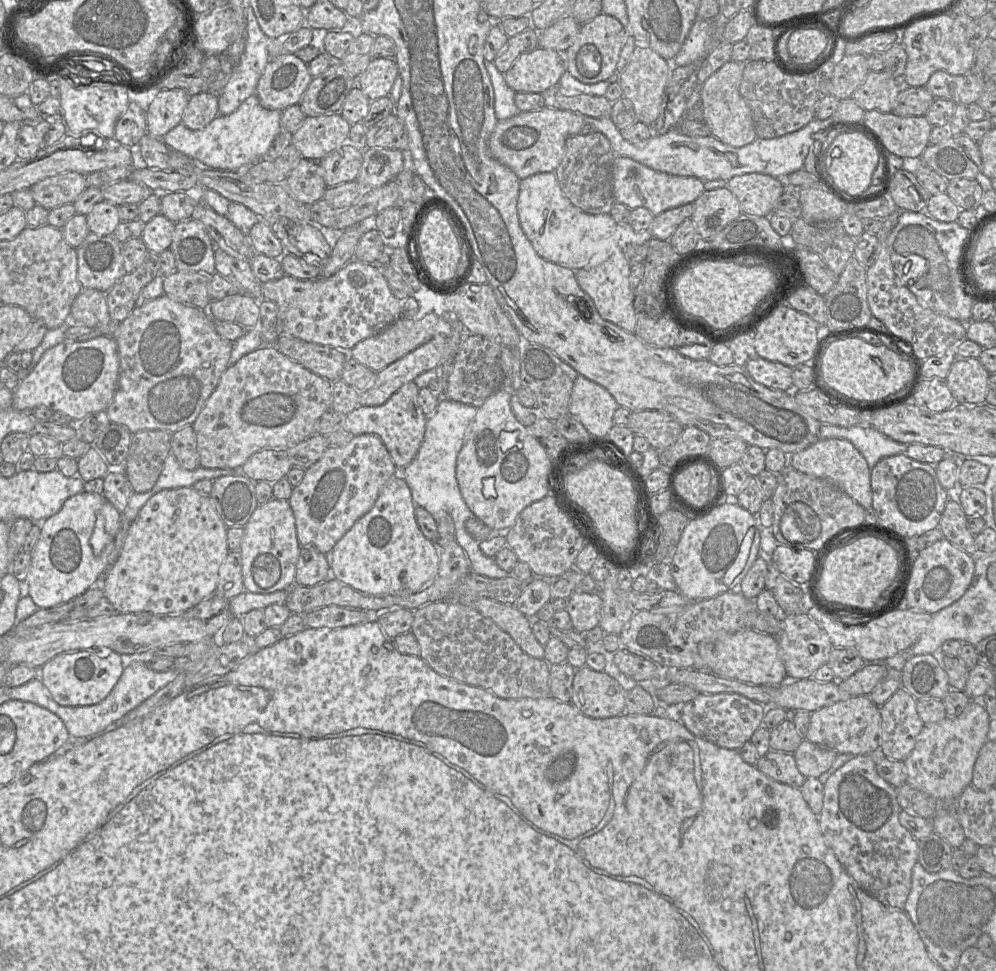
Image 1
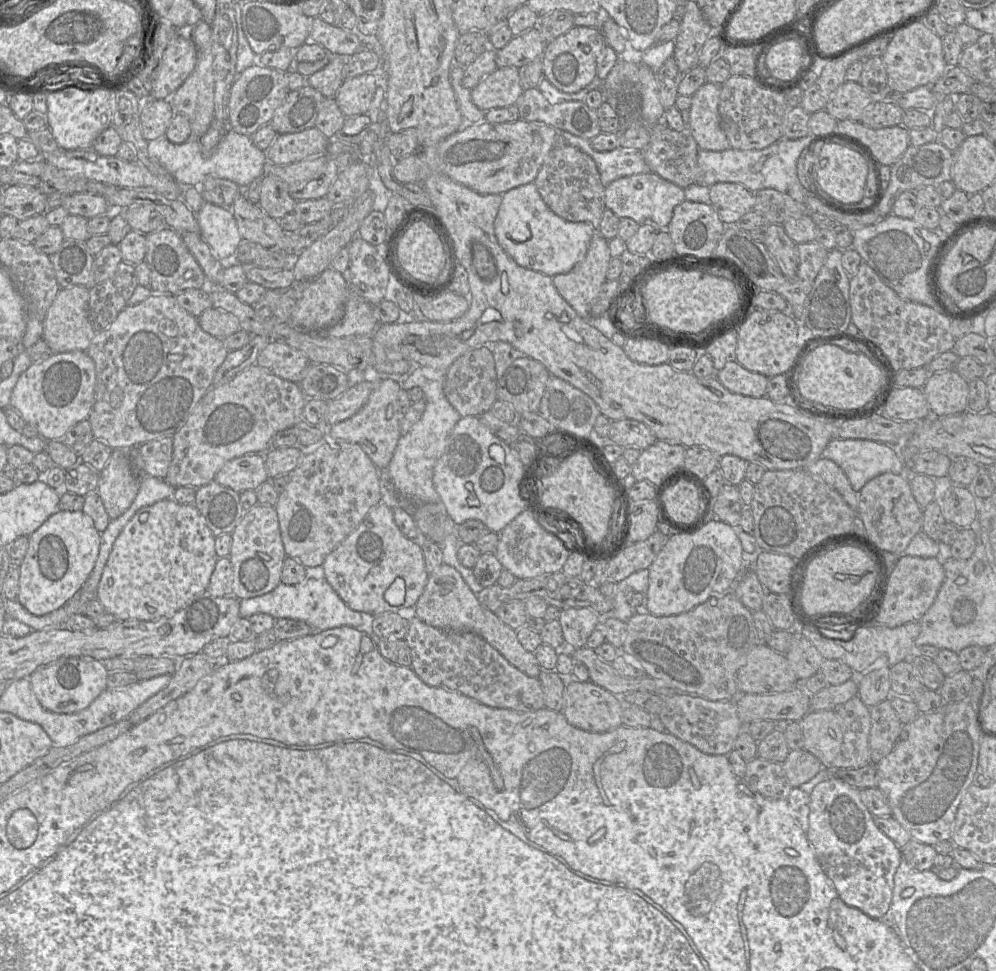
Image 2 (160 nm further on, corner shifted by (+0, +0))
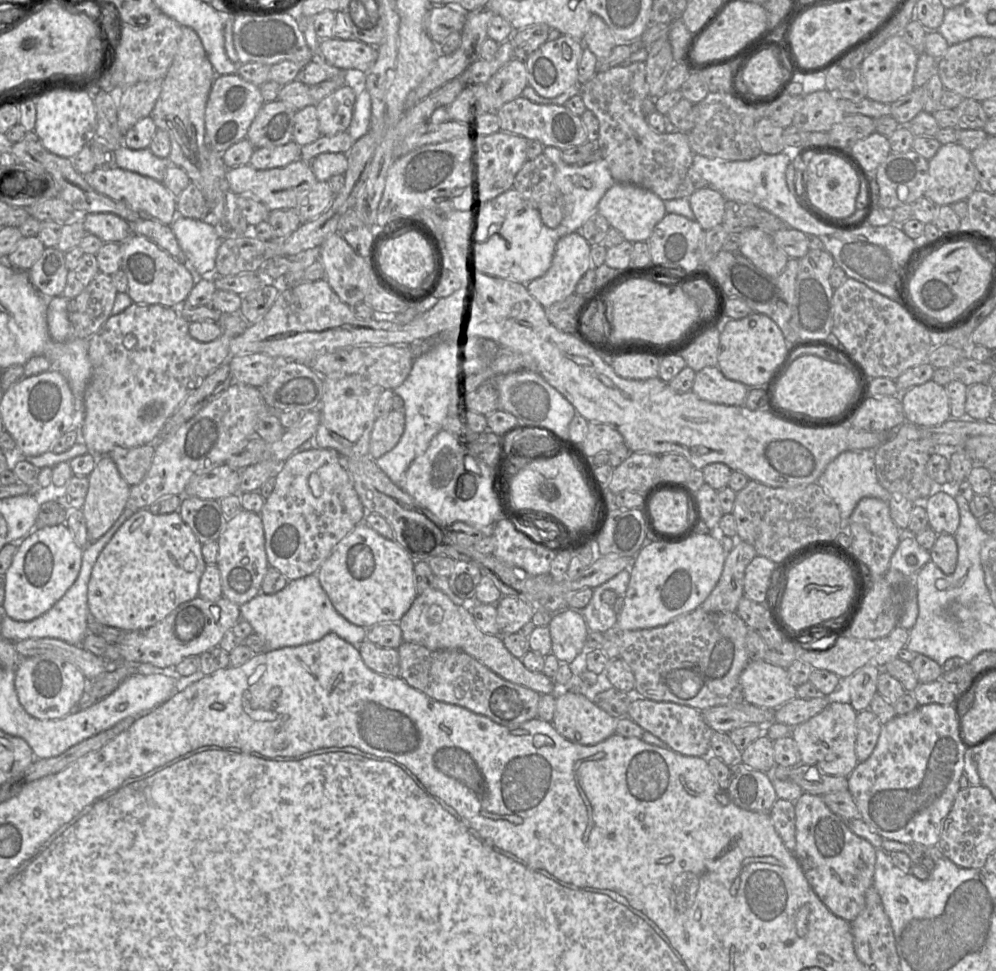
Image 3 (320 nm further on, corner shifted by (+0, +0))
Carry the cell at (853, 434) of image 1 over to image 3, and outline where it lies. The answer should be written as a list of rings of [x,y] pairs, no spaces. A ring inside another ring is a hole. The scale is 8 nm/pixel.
[[[874,450],[842,452],[827,465],[816,483],[835,501],[842,520],[850,518],[858,502],[864,497],[877,498],[886,502],[889,502],[892,497],[878,481]]]

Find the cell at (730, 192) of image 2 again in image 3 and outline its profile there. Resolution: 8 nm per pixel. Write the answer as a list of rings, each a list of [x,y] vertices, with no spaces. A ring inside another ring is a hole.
[[[705,187],[695,191],[688,197],[694,219],[704,231],[722,223],[725,197],[713,187]]]

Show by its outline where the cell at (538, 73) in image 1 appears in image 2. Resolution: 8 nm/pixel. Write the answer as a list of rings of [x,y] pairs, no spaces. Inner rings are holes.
[[[497,68],[471,91],[471,100],[482,111],[514,105],[524,92],[519,68]]]

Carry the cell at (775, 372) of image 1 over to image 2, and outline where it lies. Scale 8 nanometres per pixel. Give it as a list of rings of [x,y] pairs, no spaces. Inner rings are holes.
[[[736,361],[727,363],[715,377],[732,393],[754,398],[765,396],[768,378],[746,370]]]

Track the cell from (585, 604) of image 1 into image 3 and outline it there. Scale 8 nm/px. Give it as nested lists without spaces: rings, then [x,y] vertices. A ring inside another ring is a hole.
[[[566,608],[555,613],[548,625],[552,641],[551,653],[570,664],[582,651],[589,634],[581,610]]]

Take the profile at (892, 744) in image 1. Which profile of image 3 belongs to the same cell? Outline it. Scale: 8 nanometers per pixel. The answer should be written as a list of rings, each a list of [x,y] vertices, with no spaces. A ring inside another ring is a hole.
[[[869,709],[857,713],[855,752],[859,762],[868,759],[873,752],[880,735],[881,727],[881,722]]]

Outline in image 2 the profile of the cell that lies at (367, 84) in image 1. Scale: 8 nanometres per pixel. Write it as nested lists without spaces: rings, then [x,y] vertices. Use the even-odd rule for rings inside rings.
[[[370,72],[345,80],[335,100],[346,117],[366,114],[377,88],[375,73]]]

